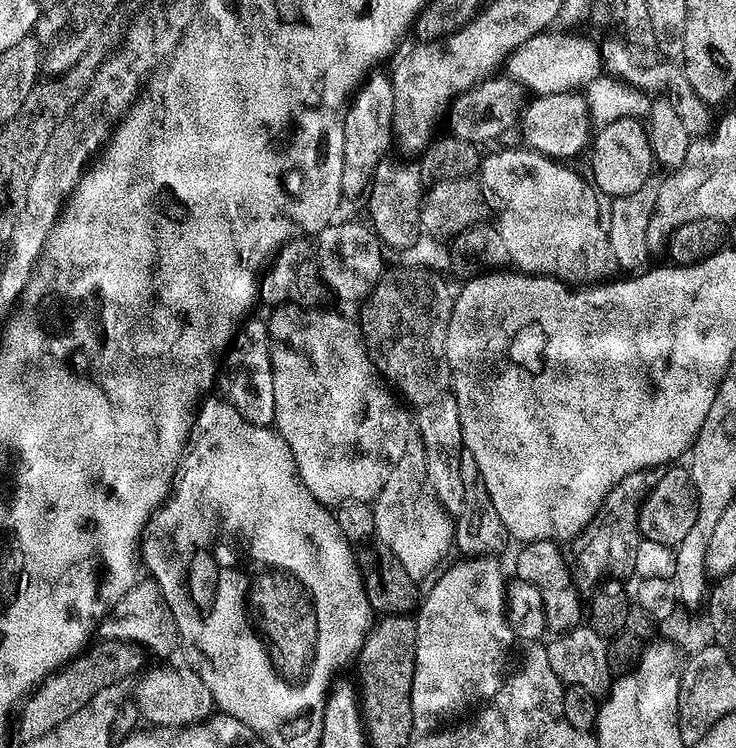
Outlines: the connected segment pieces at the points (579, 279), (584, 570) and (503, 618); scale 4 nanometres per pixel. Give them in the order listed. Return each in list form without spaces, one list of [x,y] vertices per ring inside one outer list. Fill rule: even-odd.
[[[519,147],[500,148],[489,156],[485,155],[478,169],[478,180],[483,191],[500,203],[498,227],[506,242],[509,261],[525,274],[552,276],[569,286],[591,286],[607,281],[617,265],[611,254],[602,212],[600,216],[600,208],[596,205],[598,196],[593,185],[585,177],[584,181],[574,169],[568,168],[572,166],[567,163],[542,156],[527,147]]]
[[[644,468],[618,482],[618,486],[614,486],[614,490],[606,494],[602,506],[598,506],[594,518],[590,518],[588,525],[572,537],[566,548],[568,569],[572,581],[581,593],[588,594],[599,589],[603,580],[624,580],[633,575],[634,554],[638,554],[642,539],[640,508],[650,490],[654,490],[654,486],[660,481],[660,474],[661,469]]]
[[[464,558],[446,570],[434,588],[422,596],[415,613],[416,645],[414,646],[414,682],[410,690],[410,706],[415,731],[433,731],[435,720],[444,720],[463,710],[475,700],[487,701],[505,679],[508,651],[512,648],[514,625],[506,611],[506,575],[496,558]]]

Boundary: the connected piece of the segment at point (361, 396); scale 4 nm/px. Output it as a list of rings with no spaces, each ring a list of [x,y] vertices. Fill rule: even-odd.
[[[296,304],[277,307],[275,312],[276,316],[269,315],[267,317],[268,339],[272,353],[272,373],[274,374],[274,414],[276,415],[274,427],[286,442],[286,446],[290,446],[290,454],[294,454],[296,469],[306,490],[310,490],[310,494],[314,494],[314,498],[318,498],[320,503],[325,506],[339,506],[350,502],[366,504],[375,501],[382,486],[386,486],[386,478],[390,478],[390,470],[394,470],[398,458],[402,458],[402,454],[406,454],[406,438],[413,435],[413,421],[400,409],[401,401],[387,387],[380,388],[381,381],[379,379],[376,379],[377,381],[372,379],[374,369],[371,364],[364,364],[364,352],[359,352],[356,348],[356,336],[352,336],[352,328],[348,328],[348,324],[344,324],[344,320],[336,320],[336,316],[318,314],[315,307],[298,308]]]

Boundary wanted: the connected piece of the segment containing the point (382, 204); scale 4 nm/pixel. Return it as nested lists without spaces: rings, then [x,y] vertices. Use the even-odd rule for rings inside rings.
[[[381,159],[374,170],[372,182],[368,185],[367,223],[385,249],[405,248],[414,243],[421,235],[420,202],[422,199],[422,181],[420,169],[413,163],[399,164],[396,160]],[[421,187],[421,188],[420,188]]]

